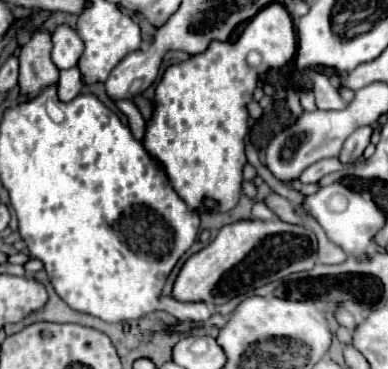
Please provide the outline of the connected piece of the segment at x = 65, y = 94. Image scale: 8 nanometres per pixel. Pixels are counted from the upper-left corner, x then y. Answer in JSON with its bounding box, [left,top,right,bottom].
[58,68,82,102]

